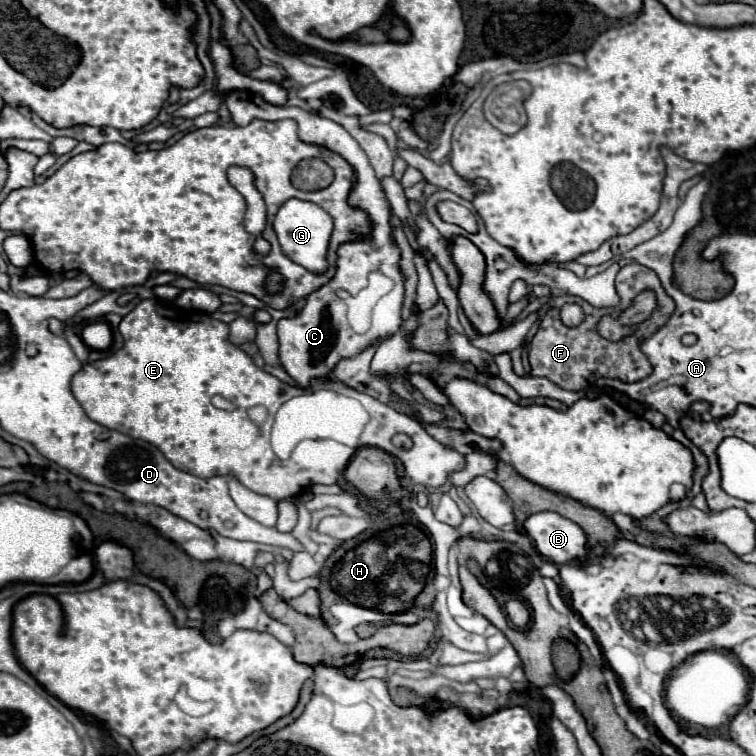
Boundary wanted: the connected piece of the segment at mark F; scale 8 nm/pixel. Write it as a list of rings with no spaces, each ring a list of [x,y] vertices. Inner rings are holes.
[[[560,295],[558,299],[552,299],[550,311],[542,319],[538,333],[534,335],[534,339],[528,345],[528,359],[530,359],[530,367],[532,367],[530,375],[546,377],[546,379],[554,381],[556,385],[560,385],[562,389],[570,389],[570,391],[580,391],[588,385],[588,381],[594,381],[598,377],[620,379],[626,383],[636,383],[636,381],[642,381],[644,377],[648,377],[652,373],[652,365],[646,359],[646,355],[642,351],[638,351],[638,343],[640,343],[638,327],[634,329],[632,335],[624,337],[618,343],[608,341],[608,339],[600,337],[596,331],[598,321],[606,313],[618,315],[618,311],[614,311],[614,307],[596,309],[590,303],[586,303],[584,299],[578,299],[572,295]],[[564,303],[578,303],[584,309],[586,319],[582,325],[572,327],[572,329],[564,327],[564,323],[560,321],[560,307]]]

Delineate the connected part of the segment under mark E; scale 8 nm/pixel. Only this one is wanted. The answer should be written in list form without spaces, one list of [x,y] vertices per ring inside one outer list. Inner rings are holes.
[[[144,299],[120,323],[124,347],[112,353],[108,359],[84,365],[72,379],[72,393],[92,421],[108,429],[126,433],[134,439],[152,443],[164,453],[164,457],[170,463],[174,463],[174,467],[190,475],[196,477],[234,475],[240,483],[246,483],[246,487],[250,487],[252,491],[262,491],[262,495],[270,495],[272,499],[296,497],[314,483],[324,483],[324,485],[336,483],[356,449],[350,449],[336,441],[306,441],[296,447],[296,451],[288,461],[280,463],[280,459],[270,449],[272,419],[274,413],[280,409],[280,405],[284,407],[288,399],[302,395],[302,389],[290,387],[280,379],[276,379],[274,375],[256,367],[250,355],[246,355],[230,339],[188,339],[188,333],[220,333],[220,331],[228,331],[228,325],[208,317],[206,313],[176,309],[172,305],[160,303],[158,299]],[[214,395],[226,397],[228,401],[236,403],[238,409],[218,411],[210,403]],[[254,405],[262,405],[268,409],[268,419],[264,421],[264,425],[256,425],[248,417],[246,411]]]

